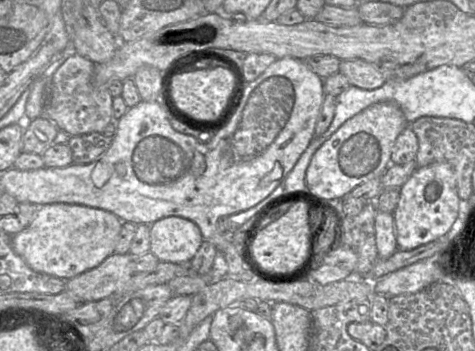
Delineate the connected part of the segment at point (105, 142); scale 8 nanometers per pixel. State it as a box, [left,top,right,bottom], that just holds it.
[66,122,116,164]

